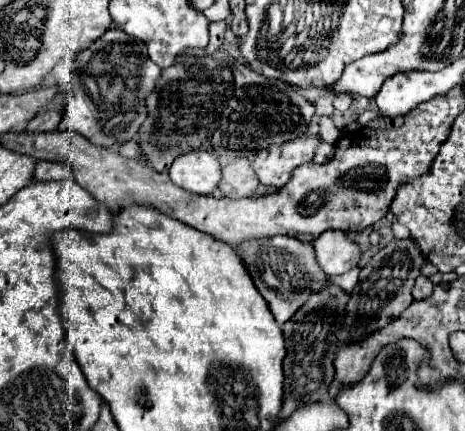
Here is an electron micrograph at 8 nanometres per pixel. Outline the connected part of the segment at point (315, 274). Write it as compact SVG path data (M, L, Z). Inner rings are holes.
M276 235L276 237L266 237L266 239L252 239L252 241L242 241L240 245L232 247L238 257L242 259L244 267L254 279L256 289L264 299L268 301L268 307L274 315L274 319L282 325L286 323L306 301L310 291L322 291L322 285L328 281L328 275L318 267L316 257L314 257L314 247L312 243L302 243L294 237L288 235ZM278 259L284 259L284 263L294 261L294 267L298 271L298 281L294 279L296 275L288 275L282 265L278 265Z

